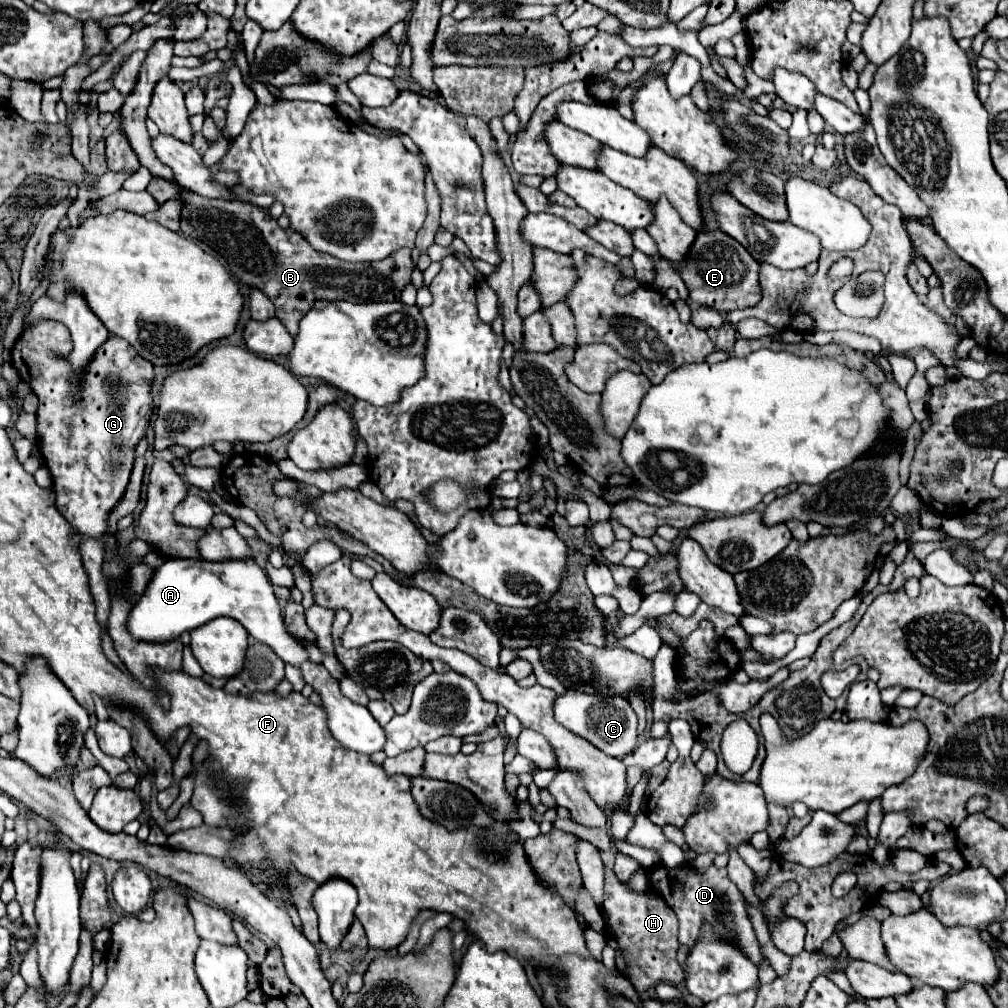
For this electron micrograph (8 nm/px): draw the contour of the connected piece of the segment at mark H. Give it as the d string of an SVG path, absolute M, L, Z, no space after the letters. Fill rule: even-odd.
M606 870L602 916L606 922L606 940L616 950L616 968L638 992L644 992L660 982L678 984L684 980L684 972L676 960L680 946L678 920L664 900L648 900L644 894L632 892L612 870Z

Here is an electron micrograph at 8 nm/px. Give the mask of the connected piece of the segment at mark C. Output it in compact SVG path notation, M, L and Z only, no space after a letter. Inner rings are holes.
M566 690L564 694L558 694L554 700L554 718L558 724L568 728L570 732L578 734L580 738L586 738L592 742L596 748L600 748L604 754L614 756L614 758L624 758L630 754L638 742L638 716L634 708L630 706L628 698L624 696L612 696L604 692L582 692L582 690Z

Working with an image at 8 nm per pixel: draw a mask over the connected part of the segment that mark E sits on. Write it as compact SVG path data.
M722 230L698 232L684 262L676 264L678 274L690 290L690 298L700 306L718 310L720 314L736 308L756 306L760 302L758 268L760 264L750 256L750 252Z

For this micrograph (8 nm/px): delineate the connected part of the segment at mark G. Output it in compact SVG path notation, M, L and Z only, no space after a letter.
M42 320L26 328L14 348L12 348L12 364L16 366L22 380L26 380L32 388L32 392L40 400L40 408L36 412L38 416L38 446L46 458L46 464L50 468L50 474L54 478L56 488L56 506L60 514L68 520L68 524L78 530L84 536L102 538L106 530L106 516L116 506L116 502L122 498L132 464L134 464L134 448L136 444L146 436L146 428L152 414L152 398L150 398L150 382L152 382L152 364L144 360L134 346L130 346L126 340L118 336L110 336L104 346L96 352L94 360L90 362L84 380L86 388L80 398L74 398L68 386L68 374L70 364L66 356L72 350L70 332L66 326L54 320Z

